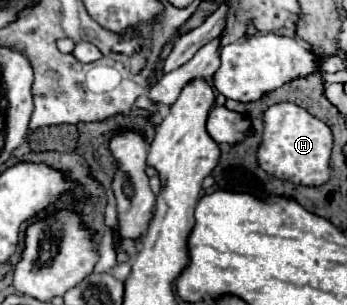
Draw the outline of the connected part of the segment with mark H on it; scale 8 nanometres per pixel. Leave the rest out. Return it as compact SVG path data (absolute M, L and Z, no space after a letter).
M281 102L263 114L263 138L257 148L259 166L281 180L291 180L303 186L323 186L331 176L331 128L319 118L311 116L305 108L291 102Z

